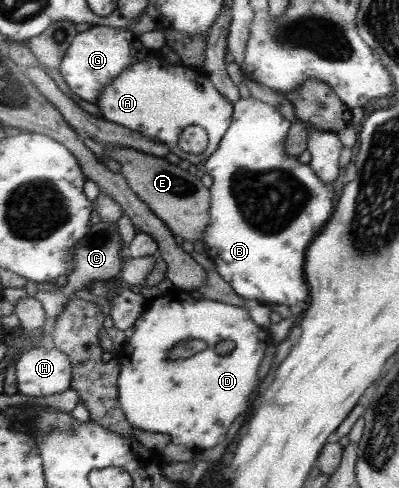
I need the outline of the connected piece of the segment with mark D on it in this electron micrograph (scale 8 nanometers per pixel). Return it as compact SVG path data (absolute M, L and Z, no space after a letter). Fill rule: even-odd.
M175 290L148 301L146 310L132 328L135 332L131 338L124 340L117 354L121 366L117 381L119 406L124 410L130 425L149 432L167 434L171 436L172 444L205 454L207 450L211 452L211 448L219 448L221 442L229 436L229 430L233 430L237 416L247 410L249 394L258 384L259 367L265 350L274 344L270 330L257 326L243 307L204 298L196 301ZM185 338L205 340L207 348L187 360L169 360L169 350ZM221 340L235 342L231 354L219 356L215 352L215 344Z

